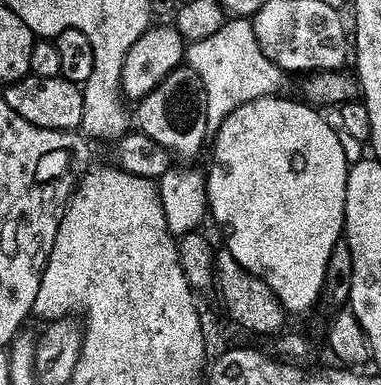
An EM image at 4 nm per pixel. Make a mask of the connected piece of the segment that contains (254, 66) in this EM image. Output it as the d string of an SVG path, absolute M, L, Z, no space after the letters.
M230 17L223 27L218 27L205 43L198 39L187 46L184 51L184 63L199 81L200 90L204 96L204 110L207 117L208 132L220 129L224 117L232 113L247 99L259 99L265 95L281 92L284 72L277 67L260 49L256 41L254 24L246 17Z

